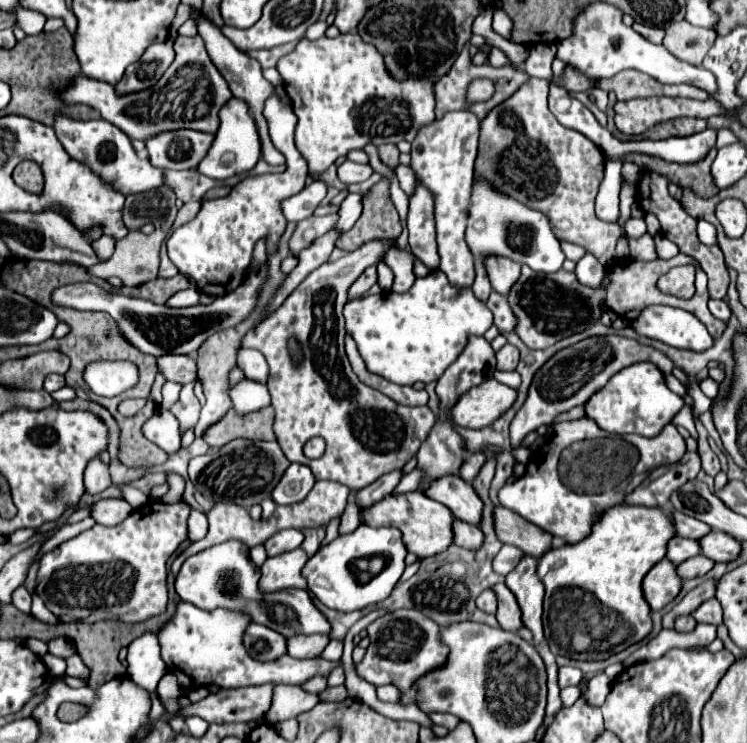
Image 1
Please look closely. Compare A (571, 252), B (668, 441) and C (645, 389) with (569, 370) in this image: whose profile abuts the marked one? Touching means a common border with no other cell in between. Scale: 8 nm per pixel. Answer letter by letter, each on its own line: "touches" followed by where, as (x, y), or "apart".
A: apart
B: touches (553, 427)
C: touches (620, 370)

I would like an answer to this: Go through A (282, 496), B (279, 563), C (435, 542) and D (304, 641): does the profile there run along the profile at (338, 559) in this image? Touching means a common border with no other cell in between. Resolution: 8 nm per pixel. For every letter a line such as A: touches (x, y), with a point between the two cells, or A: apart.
A: apart
B: touches (303, 575)
C: touches (389, 526)
D: apart

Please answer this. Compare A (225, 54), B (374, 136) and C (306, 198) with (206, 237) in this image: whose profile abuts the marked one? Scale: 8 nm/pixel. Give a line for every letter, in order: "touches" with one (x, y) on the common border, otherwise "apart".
A: touches (269, 133)
B: touches (294, 138)
C: touches (286, 198)

